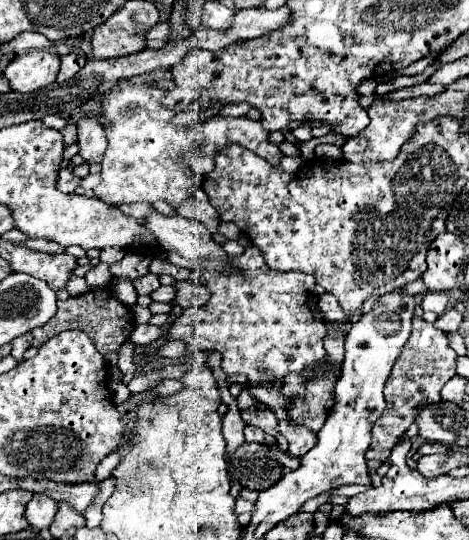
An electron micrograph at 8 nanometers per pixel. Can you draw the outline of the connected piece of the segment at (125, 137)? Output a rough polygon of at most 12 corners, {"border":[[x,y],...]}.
{"border":[[122,78],[102,100],[108,148],[94,194],[166,200],[240,144],[284,158],[248,116],[176,126],[164,88]]}

